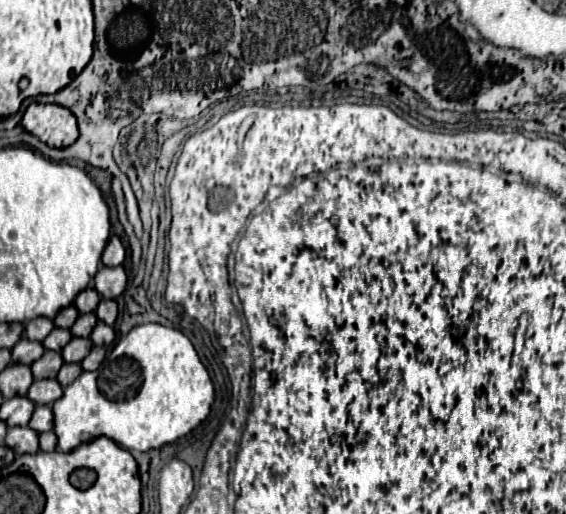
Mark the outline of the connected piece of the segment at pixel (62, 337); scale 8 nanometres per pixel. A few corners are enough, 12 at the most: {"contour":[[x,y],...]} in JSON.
{"contour":[[52,329],[44,349],[62,351],[72,339],[68,329]]}

